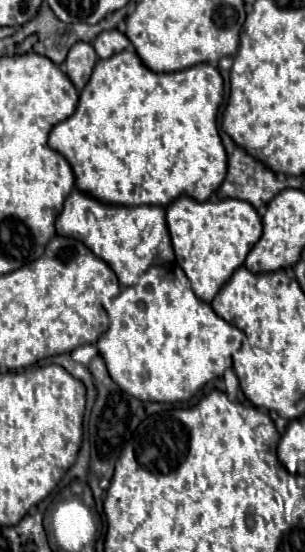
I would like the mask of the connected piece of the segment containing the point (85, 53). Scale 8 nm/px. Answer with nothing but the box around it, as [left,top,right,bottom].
[66,43,96,91]

